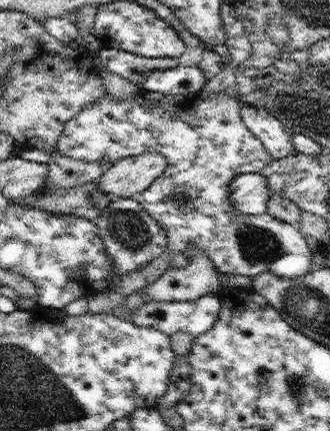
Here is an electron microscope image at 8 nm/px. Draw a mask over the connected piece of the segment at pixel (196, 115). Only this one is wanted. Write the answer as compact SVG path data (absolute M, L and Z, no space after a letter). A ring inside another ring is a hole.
M201 89L186 94L165 94L139 91L134 97L119 100L106 94L69 119L56 144L58 153L84 161L118 161L123 157L142 155L149 151L161 153L167 161L165 172L141 193L139 204L158 222L166 237L165 248L172 256L170 268L178 269L190 263L188 246L202 250L222 274L254 278L268 272L272 275L296 279L304 277L313 266L312 252L299 228L270 215L242 215L232 205L229 187L232 180L244 173L260 173L273 157L263 143L242 123L241 101L224 92L203 96Z

